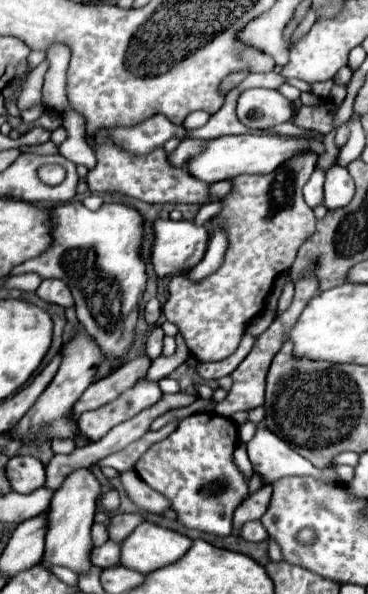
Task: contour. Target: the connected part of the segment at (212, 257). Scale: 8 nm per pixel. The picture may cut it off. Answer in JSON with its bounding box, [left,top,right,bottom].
[189,228,227,280]

